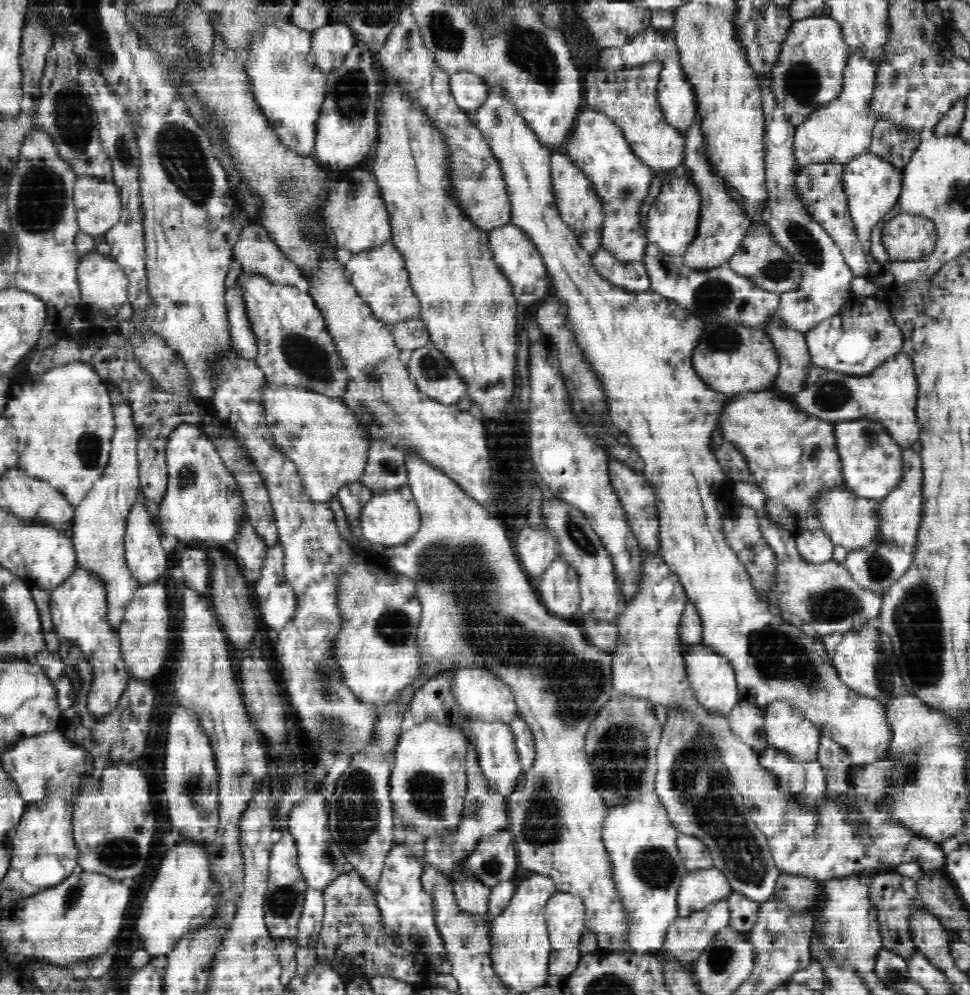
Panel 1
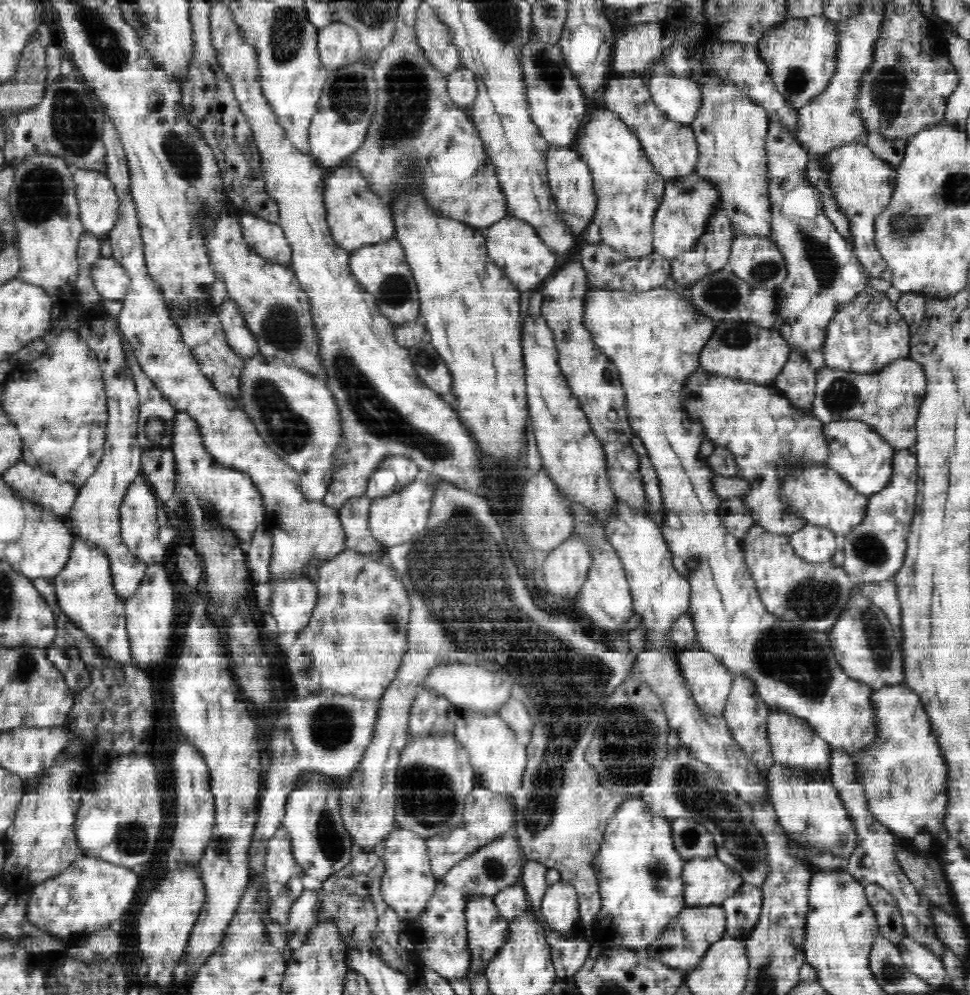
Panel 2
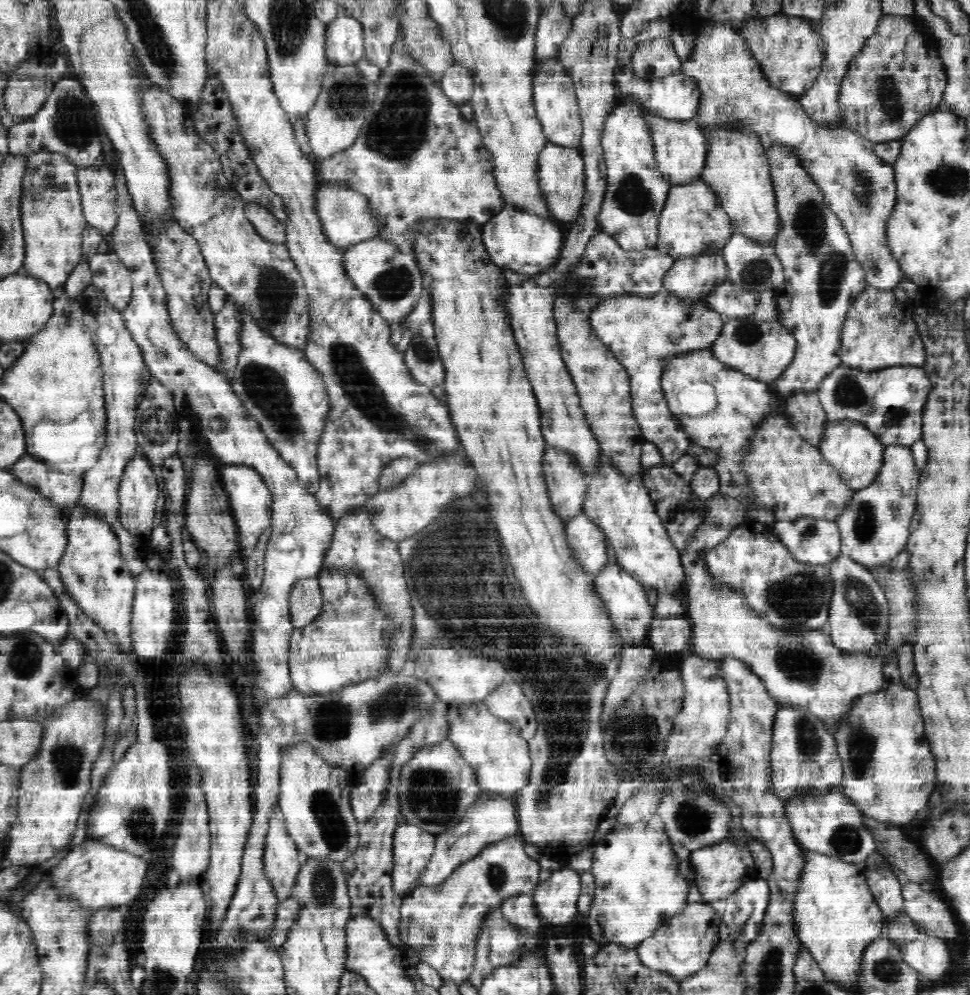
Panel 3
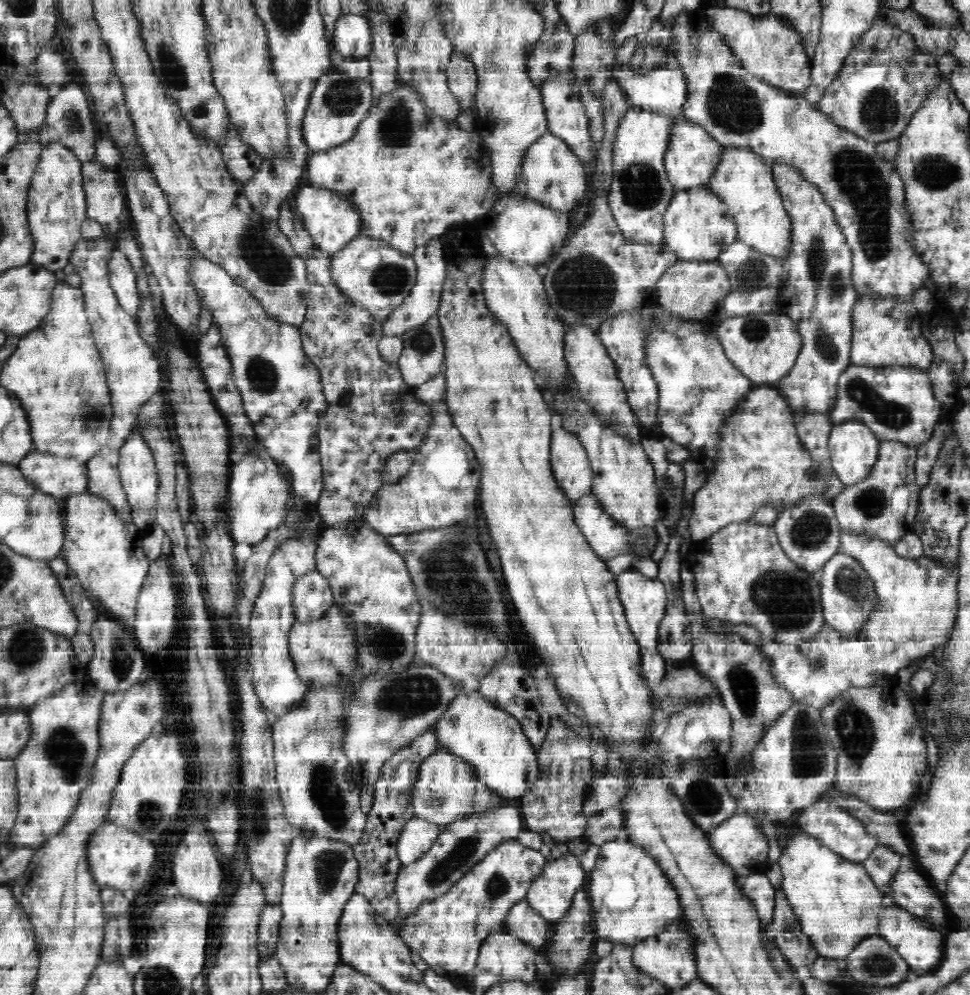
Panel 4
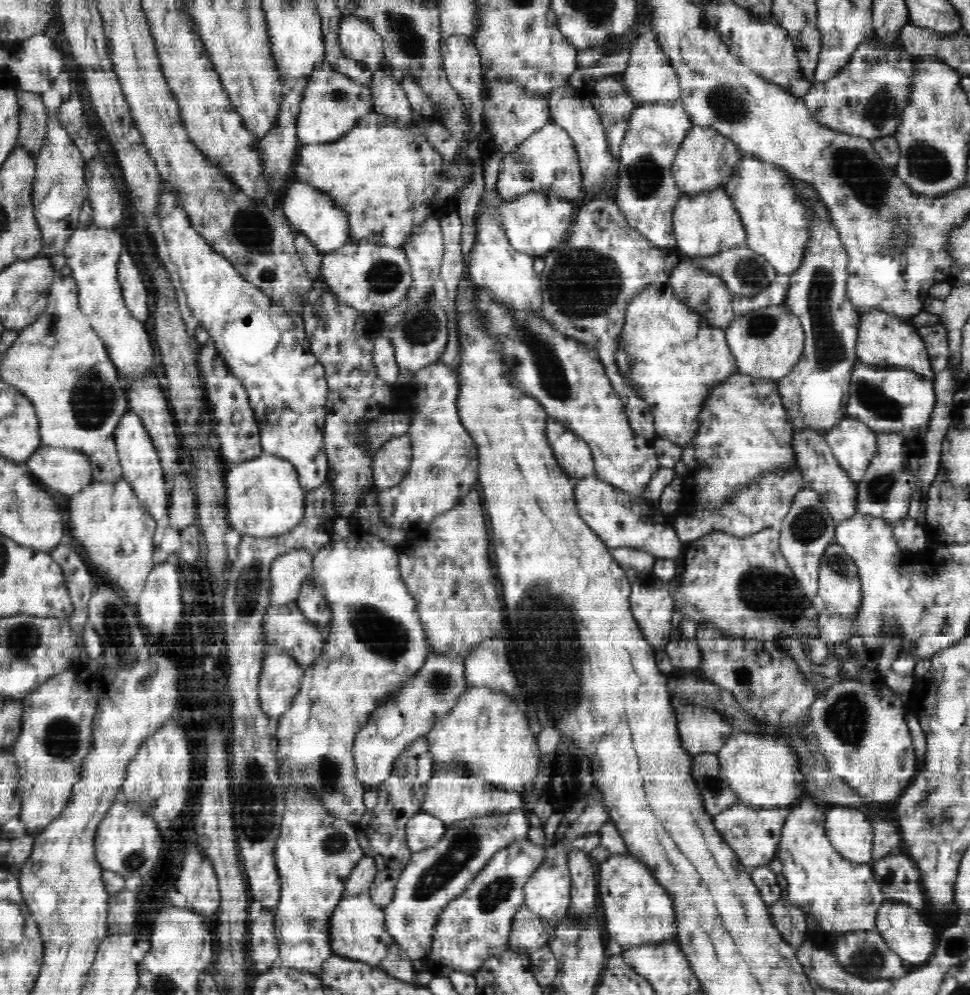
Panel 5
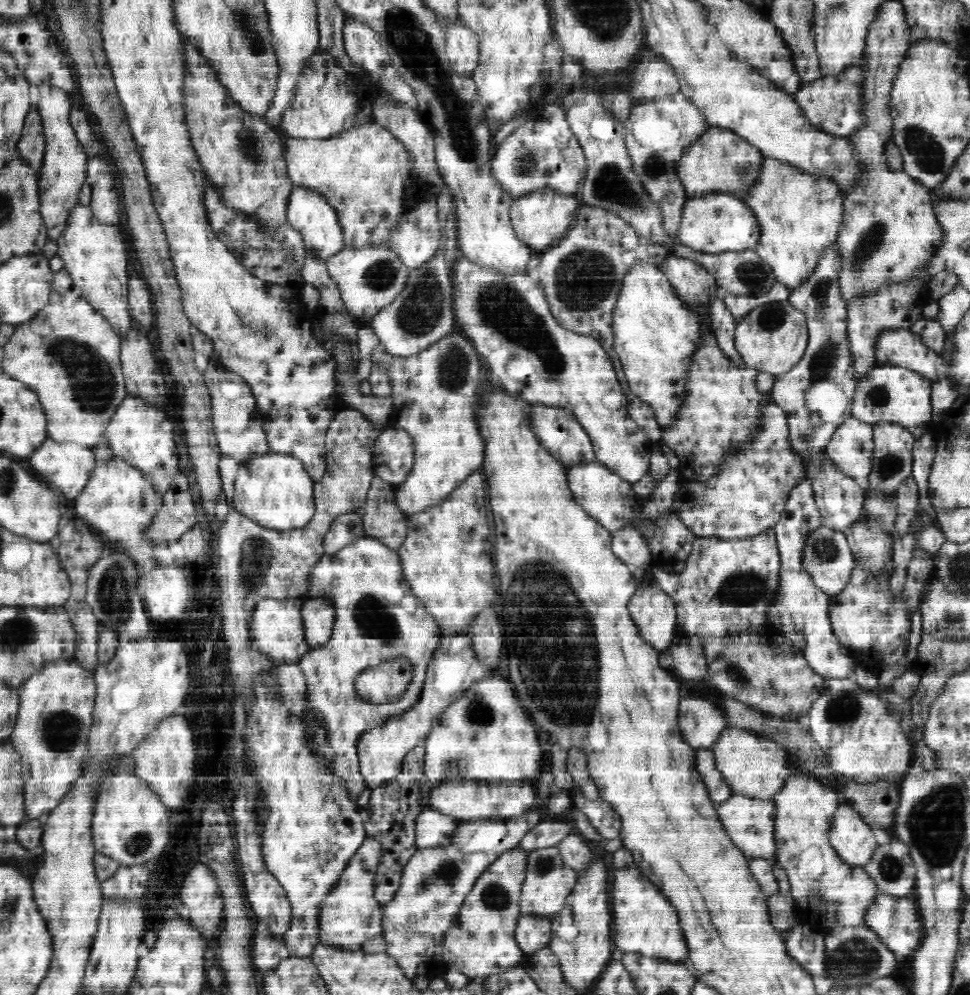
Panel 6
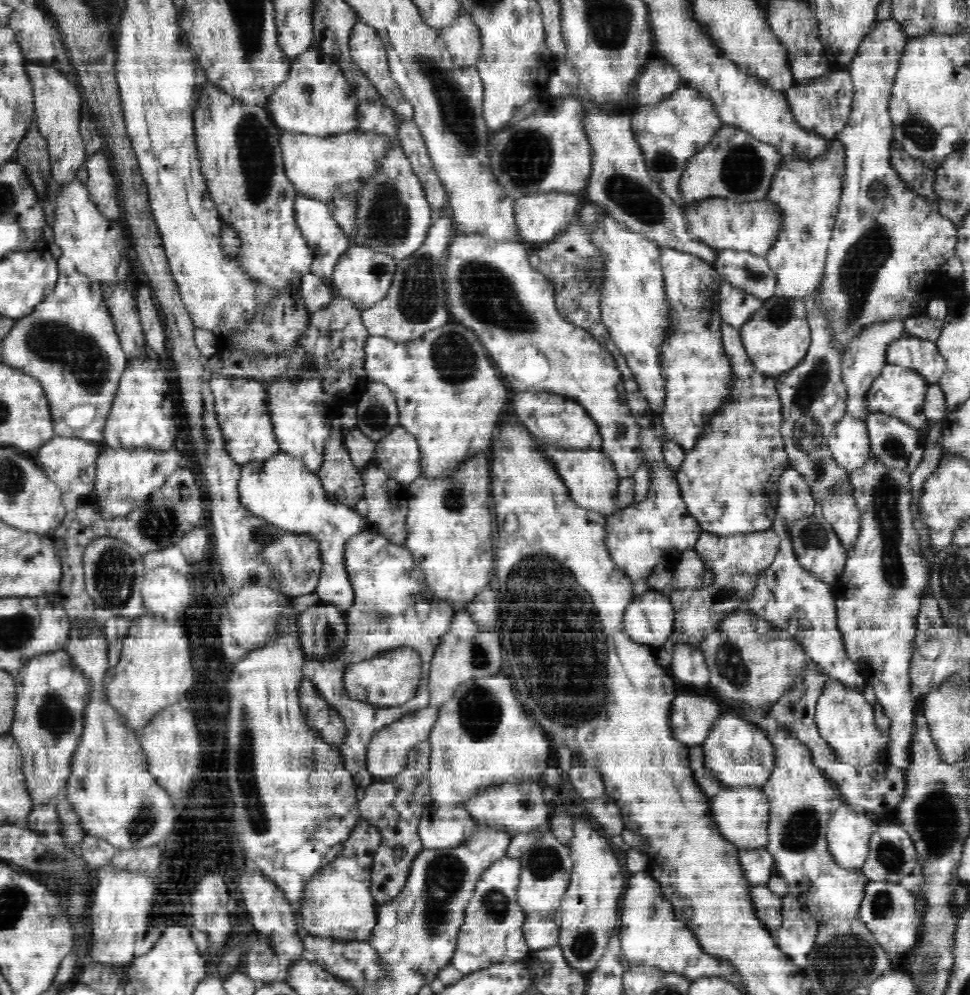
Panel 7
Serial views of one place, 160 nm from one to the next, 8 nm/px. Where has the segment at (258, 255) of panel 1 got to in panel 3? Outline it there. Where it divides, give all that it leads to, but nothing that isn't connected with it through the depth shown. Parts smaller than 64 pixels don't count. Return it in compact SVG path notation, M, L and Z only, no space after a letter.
M248 202L245 208L246 216L256 228L257 233L274 244L285 242L285 223L270 214L270 210L262 204Z

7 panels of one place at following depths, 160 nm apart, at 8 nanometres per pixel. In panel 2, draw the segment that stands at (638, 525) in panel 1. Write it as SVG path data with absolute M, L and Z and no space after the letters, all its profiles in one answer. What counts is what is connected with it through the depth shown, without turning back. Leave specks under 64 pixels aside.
M578 250L573 253L566 264L554 276L546 279L540 287L542 293L542 319L548 324L550 331L554 336L556 349L559 355L558 364L561 368L561 375L566 378L570 391L578 399L580 408L586 413L592 432L598 437L602 444L605 460L607 462L607 475L611 484L611 489L615 492L616 498L624 500L626 504L632 505L632 508L643 510L649 514L646 509L646 492L644 490L644 481L639 471L640 456L632 449L632 440L634 437L630 428L627 412L624 389L620 383L618 368L614 363L602 353L602 350L596 347L590 332L584 327L584 303L587 286L587 274L581 265Z

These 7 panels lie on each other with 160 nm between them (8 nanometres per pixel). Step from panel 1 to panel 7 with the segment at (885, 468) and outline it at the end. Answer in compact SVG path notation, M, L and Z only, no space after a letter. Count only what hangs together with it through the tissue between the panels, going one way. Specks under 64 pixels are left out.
M845 414L834 426L830 451L836 462L848 472L860 468L871 454L865 422Z

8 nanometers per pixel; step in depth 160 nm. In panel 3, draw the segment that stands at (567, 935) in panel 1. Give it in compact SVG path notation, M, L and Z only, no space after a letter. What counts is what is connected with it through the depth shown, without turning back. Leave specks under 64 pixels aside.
M565 864L551 877L539 882L532 891L532 898L542 920L556 927L579 923L577 909L581 891L581 875Z

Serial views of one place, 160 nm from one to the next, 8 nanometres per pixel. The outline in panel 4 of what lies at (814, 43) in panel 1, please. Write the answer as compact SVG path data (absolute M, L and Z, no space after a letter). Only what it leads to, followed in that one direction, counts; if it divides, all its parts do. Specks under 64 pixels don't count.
M701 8L699 11L709 21L710 27L722 35L724 43L742 61L744 68L756 78L789 92L793 96L802 95L811 85L811 64L804 53L800 35L770 12L755 16L739 8Z

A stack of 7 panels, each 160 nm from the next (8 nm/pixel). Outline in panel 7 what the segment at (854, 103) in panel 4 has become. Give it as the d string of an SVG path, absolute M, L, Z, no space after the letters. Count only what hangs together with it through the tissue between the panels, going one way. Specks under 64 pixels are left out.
M848 70L834 71L824 78L795 83L784 91L784 97L792 119L800 128L830 140L844 128L852 111L853 82Z

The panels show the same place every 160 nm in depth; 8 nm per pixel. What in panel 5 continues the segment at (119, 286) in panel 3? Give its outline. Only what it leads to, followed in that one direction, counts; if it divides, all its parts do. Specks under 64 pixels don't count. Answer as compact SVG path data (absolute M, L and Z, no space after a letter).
M122 254L122 258L120 258L117 277L119 283L122 284L126 307L133 314L134 319L142 323L146 322L150 318L148 292L144 288L138 266L134 264L134 260L128 254Z

